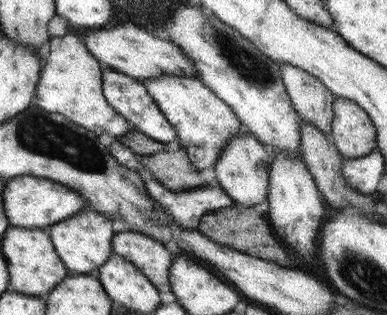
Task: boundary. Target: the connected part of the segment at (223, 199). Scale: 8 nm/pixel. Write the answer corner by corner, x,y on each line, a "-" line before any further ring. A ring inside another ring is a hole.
148,176
144,177
144,181
150,196
162,203
167,213
187,229
196,231
201,217
234,205
233,198
222,187
206,185
194,190
173,191

